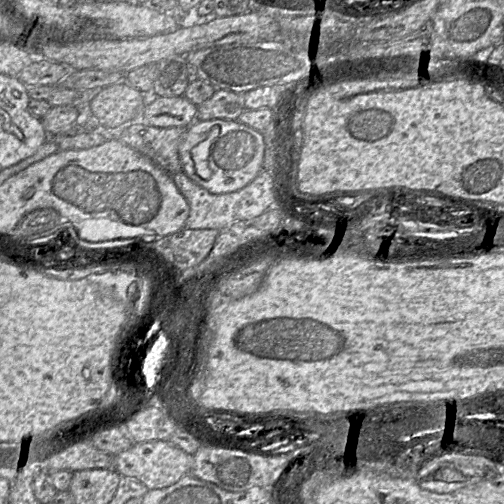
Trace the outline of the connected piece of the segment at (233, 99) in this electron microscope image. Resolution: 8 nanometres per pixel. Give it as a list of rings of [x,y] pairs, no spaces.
[[[216,89],[211,98],[197,106],[196,120],[237,120],[244,110],[243,94]]]

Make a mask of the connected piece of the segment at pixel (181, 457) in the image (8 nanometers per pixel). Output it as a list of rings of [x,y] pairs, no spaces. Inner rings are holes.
[[[149,441],[136,444],[113,458],[113,469],[121,476],[135,478],[150,489],[173,485],[193,469],[193,455],[189,455],[167,441]]]

